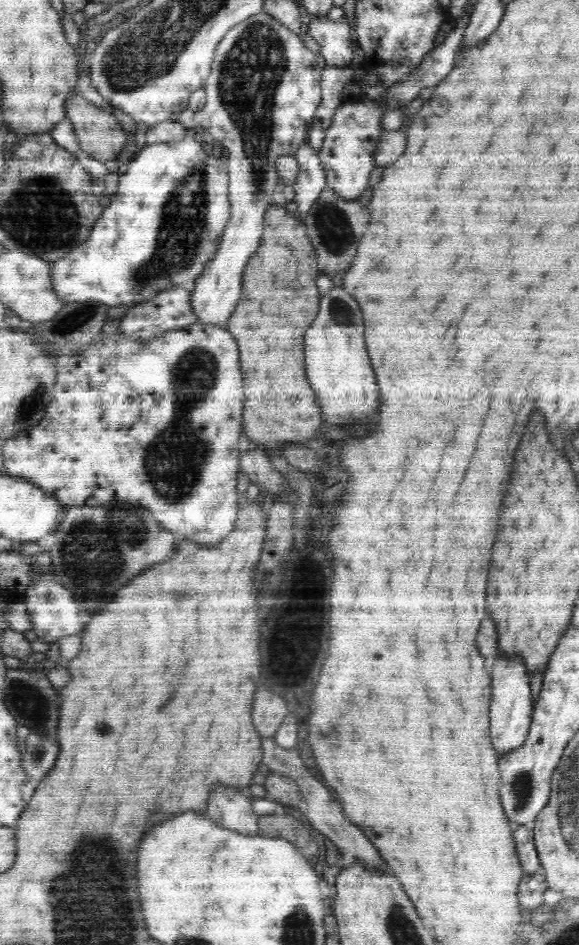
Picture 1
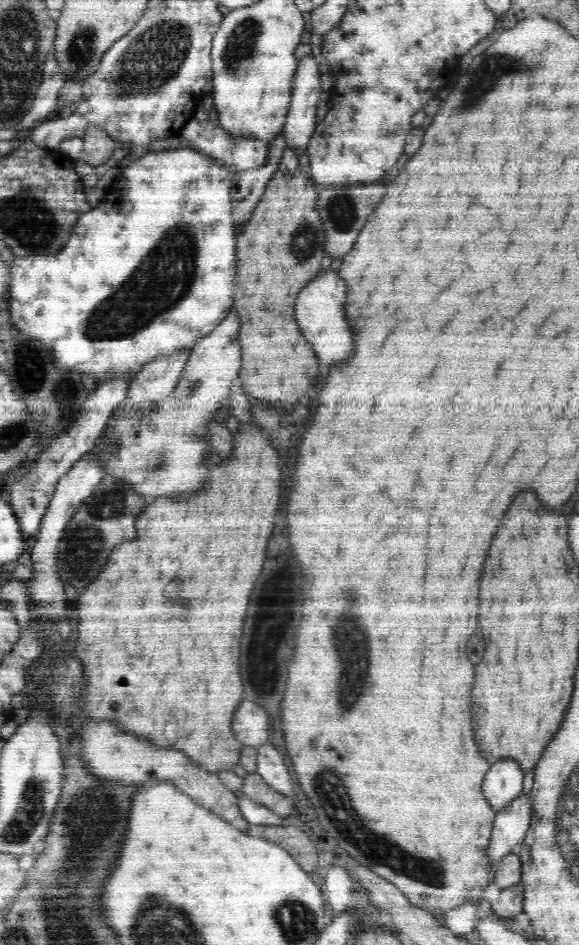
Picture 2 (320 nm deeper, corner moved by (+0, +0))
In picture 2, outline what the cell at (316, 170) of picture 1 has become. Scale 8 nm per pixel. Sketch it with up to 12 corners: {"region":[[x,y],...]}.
{"region":[[314,56],[299,60],[283,132],[298,156],[321,125]]}

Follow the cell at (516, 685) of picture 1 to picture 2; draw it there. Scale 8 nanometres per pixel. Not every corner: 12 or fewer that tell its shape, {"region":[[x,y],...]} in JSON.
{"region":[[496,762],[484,778],[484,795],[497,813],[520,794],[523,769]]}

